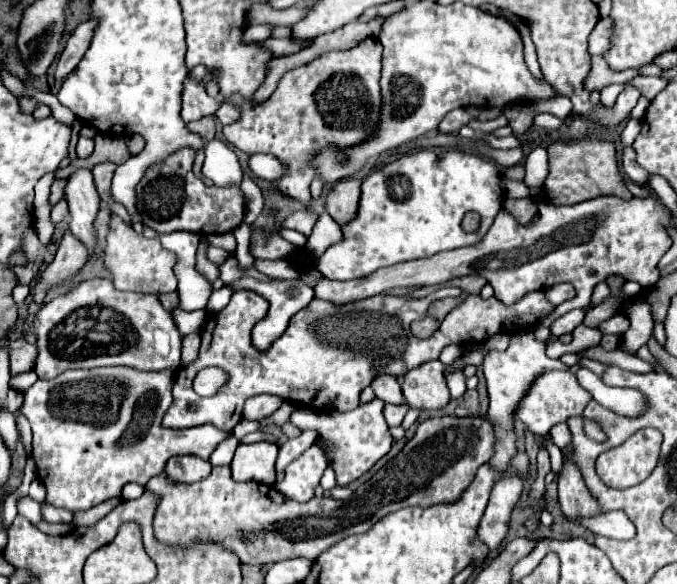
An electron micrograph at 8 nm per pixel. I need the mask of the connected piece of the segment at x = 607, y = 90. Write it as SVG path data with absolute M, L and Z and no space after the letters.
M611 84L611 86L605 86L603 90L601 90L601 102L607 106L607 108L613 108L613 104L615 104L615 98L617 98L617 94L623 90L623 86L619 86L619 84Z

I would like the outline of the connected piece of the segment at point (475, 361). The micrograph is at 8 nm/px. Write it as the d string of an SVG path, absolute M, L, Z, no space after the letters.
M467 352L461 358L457 358L451 366L445 366L439 360L425 362L421 364L421 368L411 370L409 374L403 376L401 380L403 396L413 410L425 412L445 408L451 400L445 372L457 372L469 364L481 366L481 362L483 362L481 352Z

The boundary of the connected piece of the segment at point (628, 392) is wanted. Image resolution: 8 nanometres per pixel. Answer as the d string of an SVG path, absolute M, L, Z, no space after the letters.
M585 368L577 370L575 372L577 376L577 382L587 390L591 392L593 400L597 400L601 406L621 414L621 416L639 416L645 412L647 408L647 402L645 402L645 396L633 388L611 388L611 386L605 386L601 382L601 378Z

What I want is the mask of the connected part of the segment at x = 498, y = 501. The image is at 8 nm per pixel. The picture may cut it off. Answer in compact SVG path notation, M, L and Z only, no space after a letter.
M505 478L505 480L499 480L497 486L493 486L489 504L477 528L479 540L489 550L497 550L501 540L505 538L507 526L509 526L507 524L509 514L521 496L521 490L523 490L523 482L519 478Z

